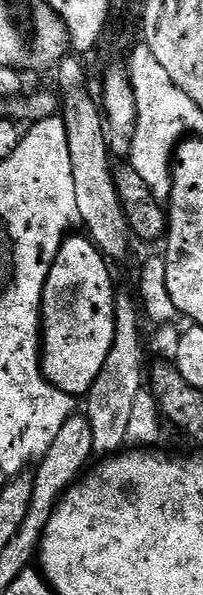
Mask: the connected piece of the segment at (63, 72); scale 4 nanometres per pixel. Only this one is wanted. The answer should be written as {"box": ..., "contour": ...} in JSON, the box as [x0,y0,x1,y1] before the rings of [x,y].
{"box":[57,54,133,261],"contour":[[[68,54],[62,60],[62,65],[58,67],[57,85],[60,92],[60,107],[61,117],[64,120],[67,132],[67,144],[69,146],[69,160],[71,160],[71,173],[73,174],[73,183],[75,183],[75,197],[77,203],[77,210],[79,221],[82,227],[85,226],[86,235],[91,239],[96,247],[102,251],[105,258],[114,261],[123,260],[129,252],[129,244],[133,242],[132,232],[128,228],[128,221],[125,220],[125,214],[120,204],[120,196],[116,191],[116,184],[114,180],[114,169],[111,166],[111,153],[109,147],[109,140],[106,136],[105,119],[102,115],[102,109],[88,92],[87,81],[89,79],[88,73],[82,64],[77,61],[78,57],[73,54]]]}

